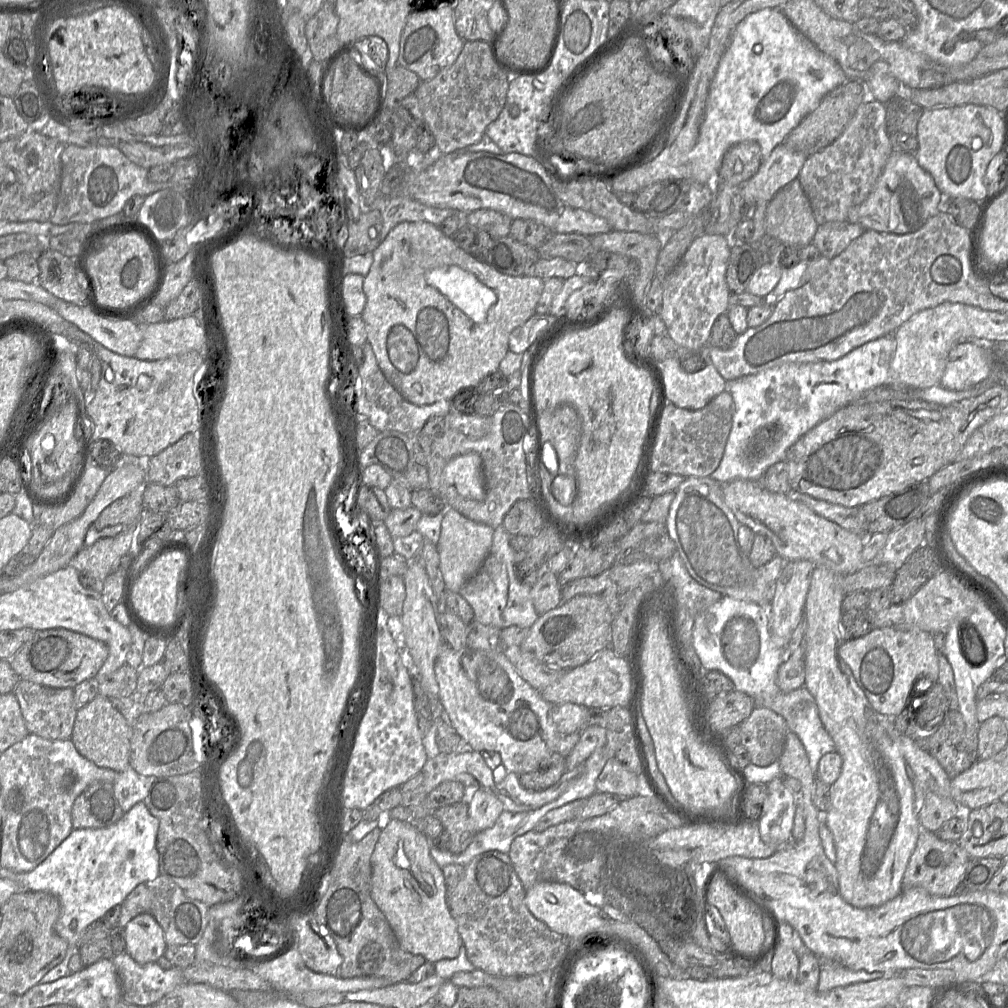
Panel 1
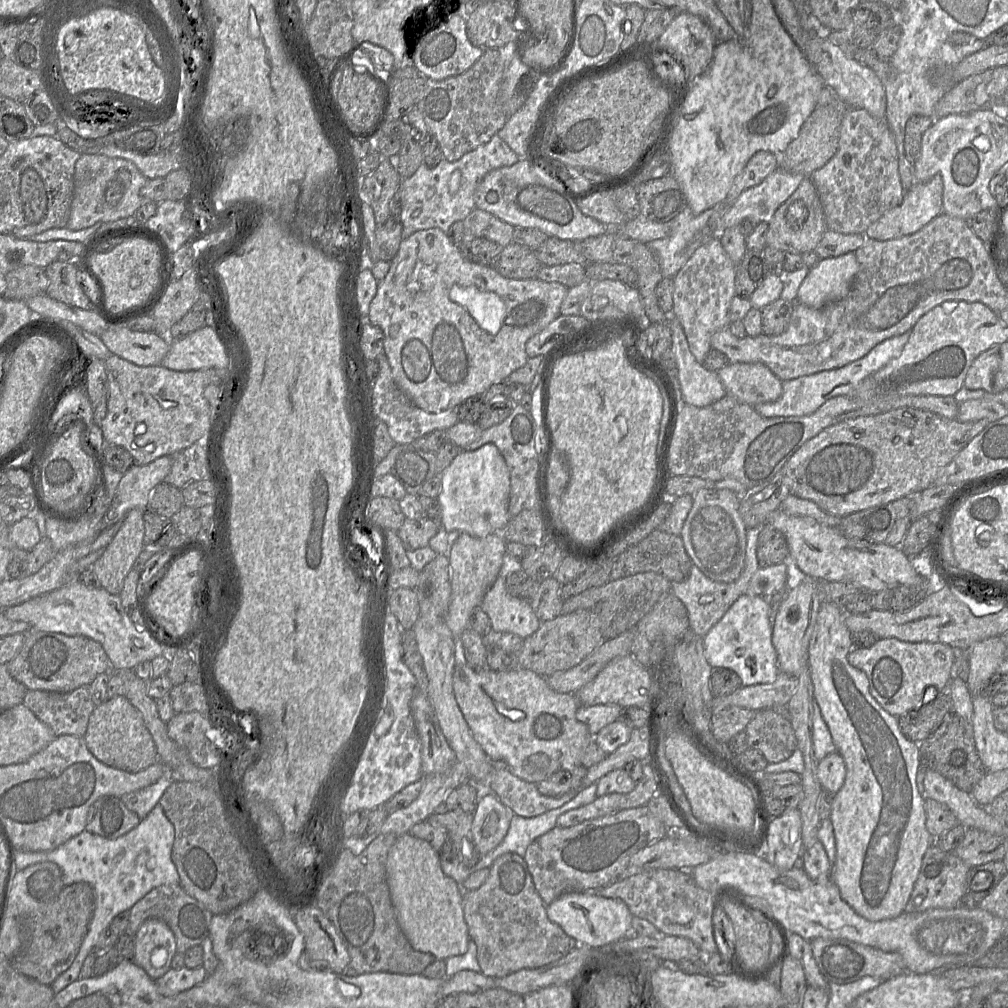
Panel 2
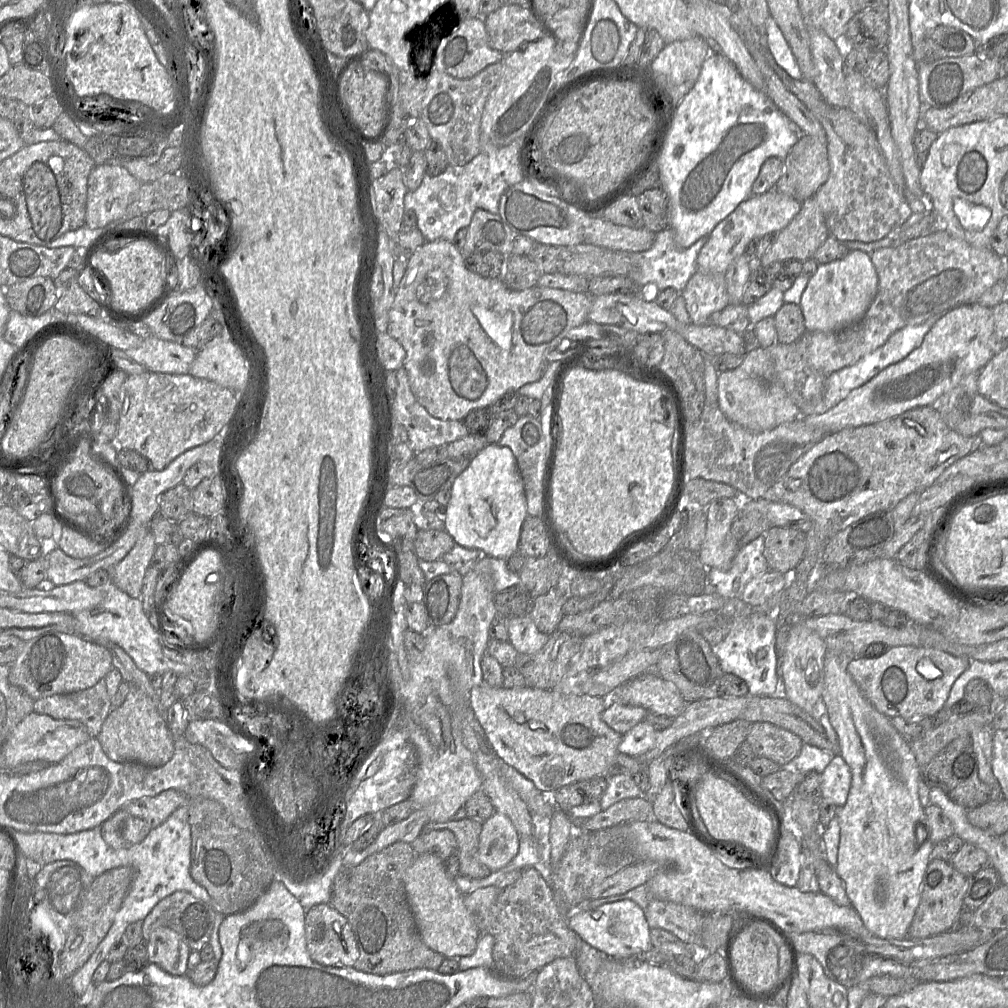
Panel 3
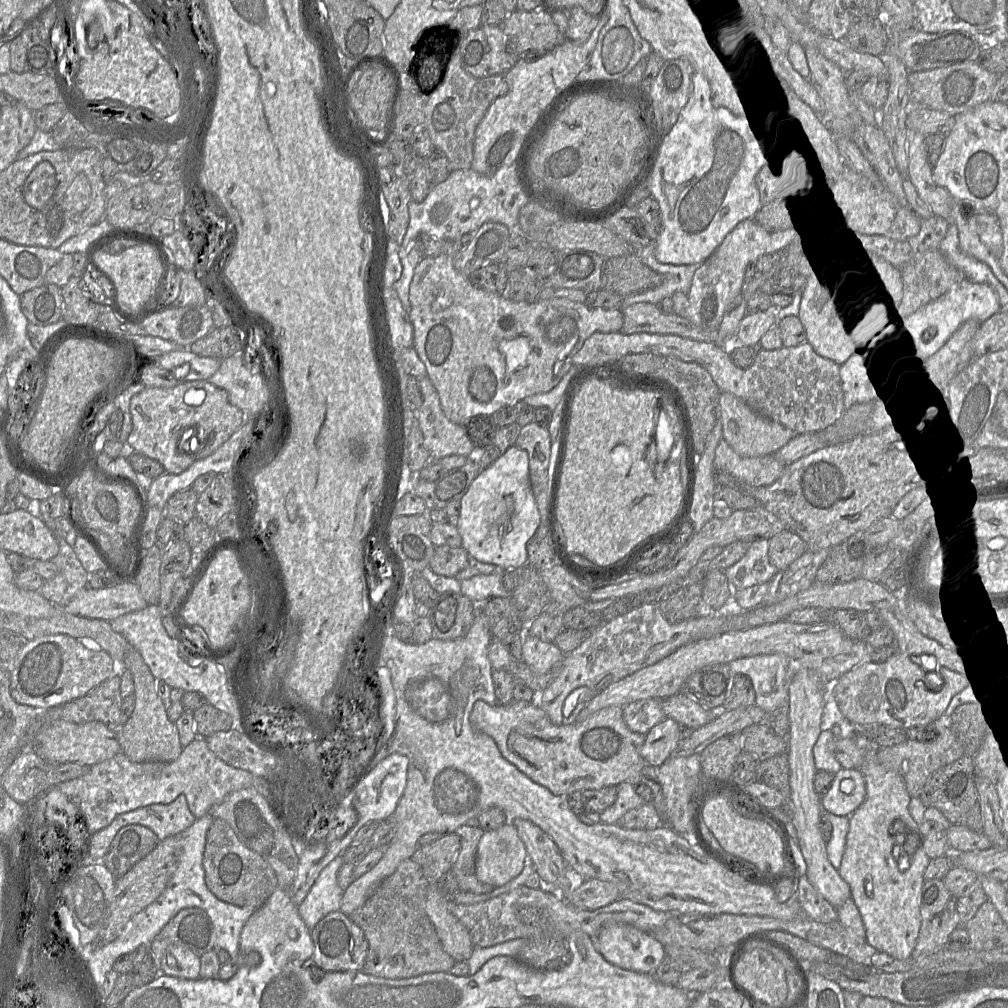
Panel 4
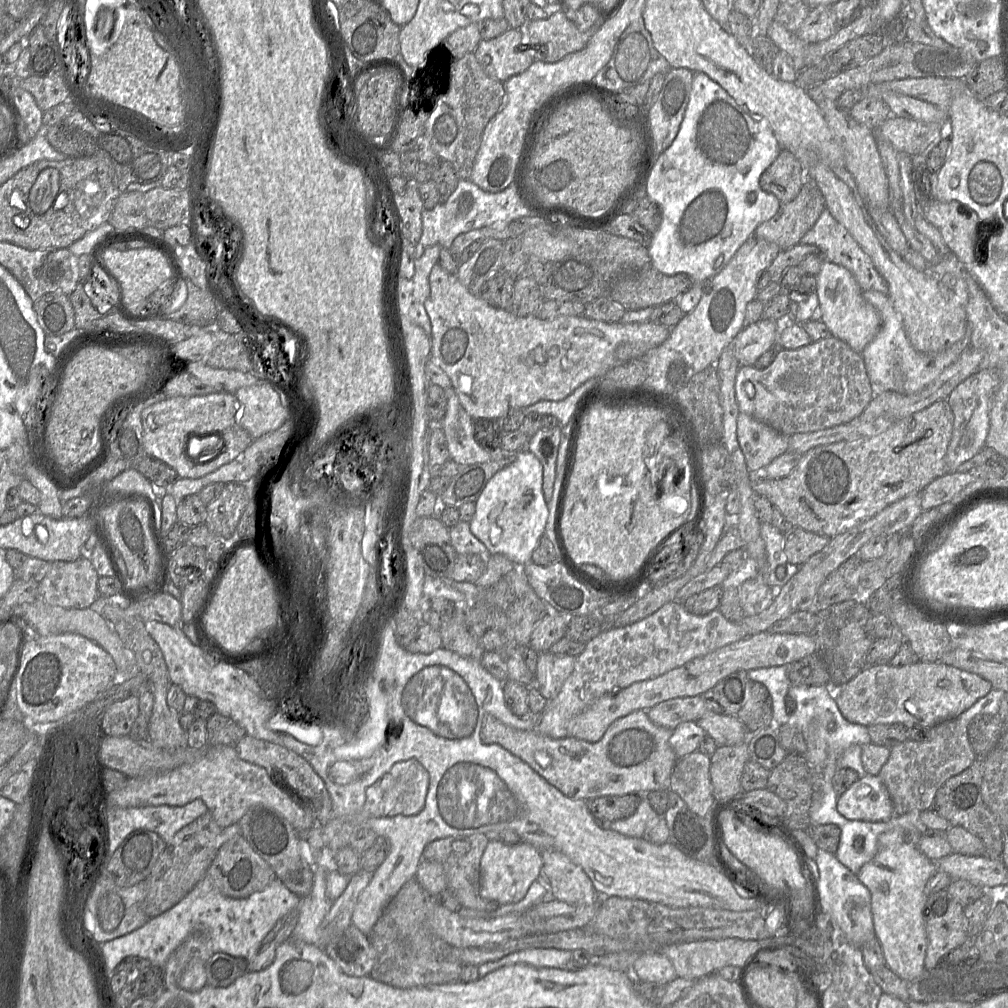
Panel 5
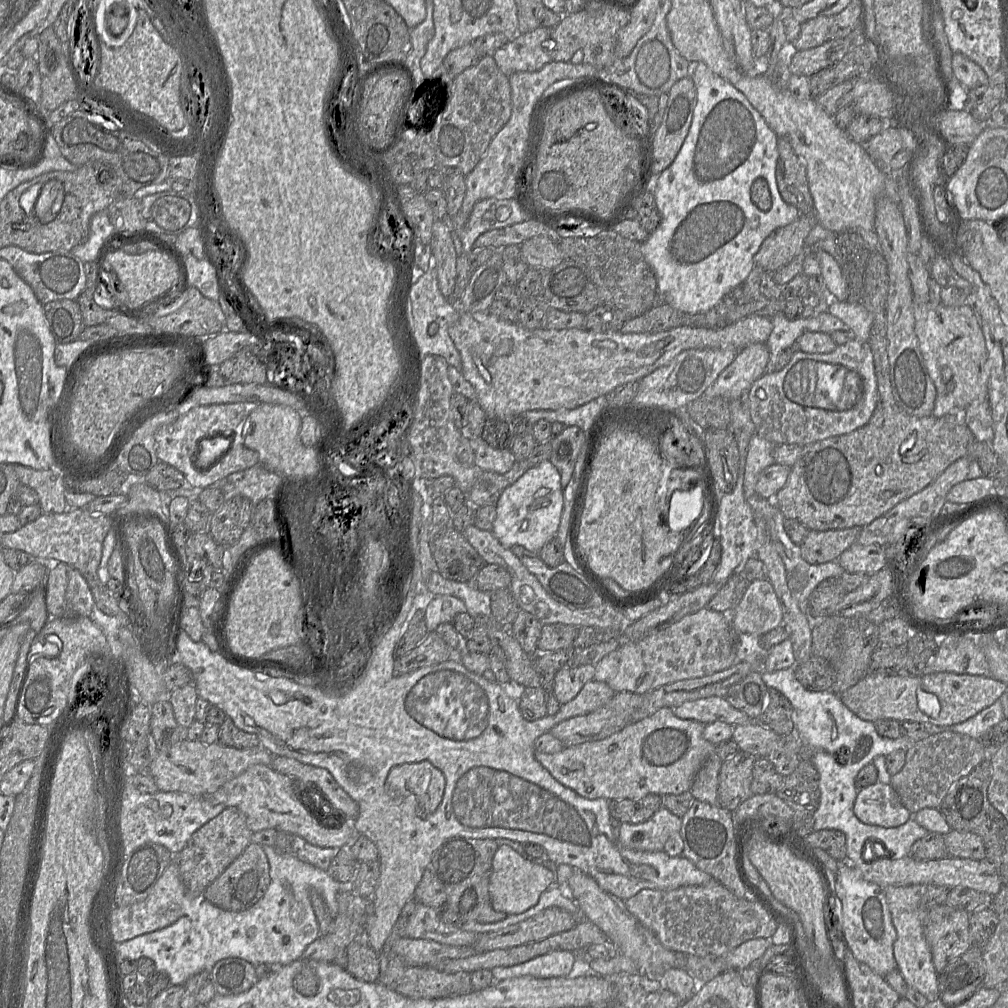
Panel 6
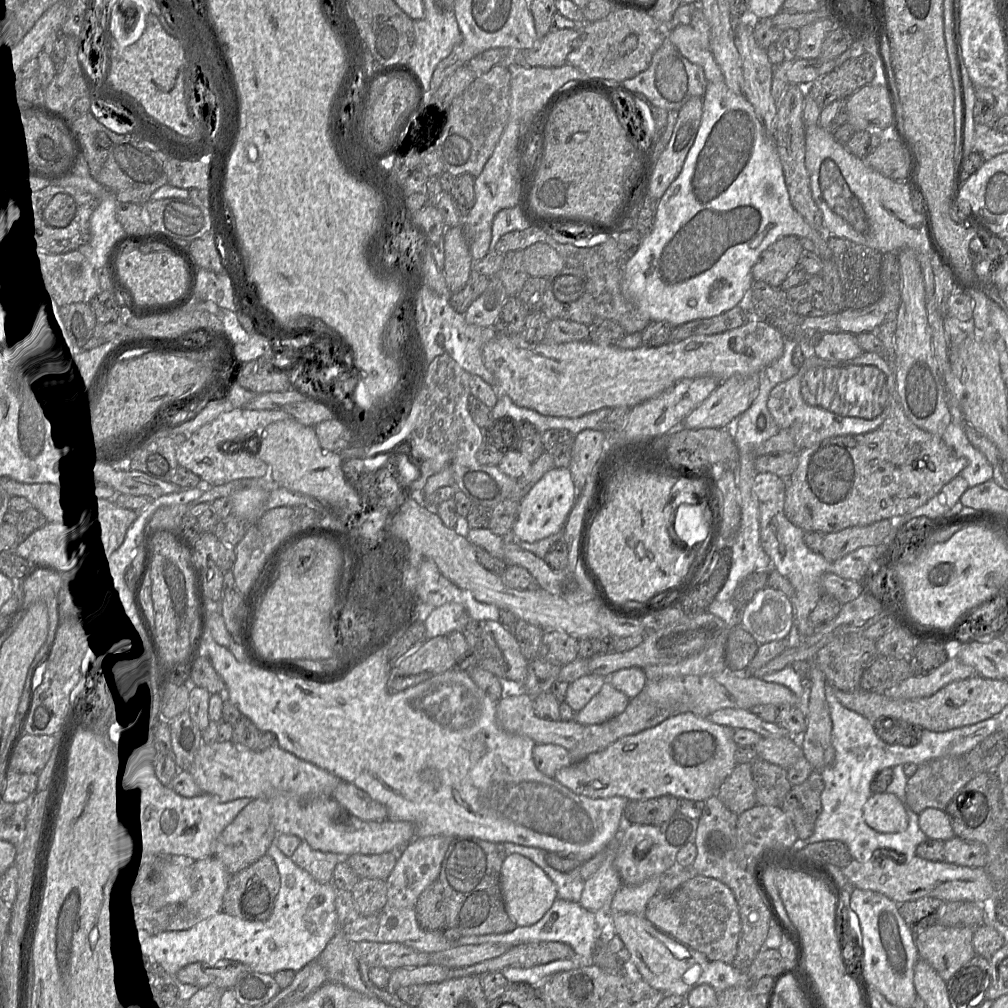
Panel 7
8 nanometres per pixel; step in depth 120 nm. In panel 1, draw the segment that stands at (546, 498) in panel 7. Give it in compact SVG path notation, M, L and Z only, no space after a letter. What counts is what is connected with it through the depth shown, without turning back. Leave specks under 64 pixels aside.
M476 452L451 458L442 471L442 479L467 499L480 501L486 496L482 459Z

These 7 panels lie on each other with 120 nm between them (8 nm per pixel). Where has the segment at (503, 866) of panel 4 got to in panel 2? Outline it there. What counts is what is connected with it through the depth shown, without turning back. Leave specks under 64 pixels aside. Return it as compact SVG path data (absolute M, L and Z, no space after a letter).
M484 791L473 813L472 835L480 856L494 850L506 836L512 812L491 792Z

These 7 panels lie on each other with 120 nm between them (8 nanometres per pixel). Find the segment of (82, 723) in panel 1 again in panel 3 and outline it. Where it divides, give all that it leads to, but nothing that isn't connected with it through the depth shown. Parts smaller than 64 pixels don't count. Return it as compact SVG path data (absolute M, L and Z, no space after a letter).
M131 686L124 703L109 713L96 738L105 754L118 763L160 767L169 762L175 752L173 734L163 714L152 699L135 686Z

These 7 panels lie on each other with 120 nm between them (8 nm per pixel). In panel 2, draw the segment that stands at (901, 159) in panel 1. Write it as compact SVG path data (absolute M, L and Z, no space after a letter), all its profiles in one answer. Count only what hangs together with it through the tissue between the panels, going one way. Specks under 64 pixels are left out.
M935 175L929 181L916 183L904 192L901 203L885 212L878 220L873 222L864 232L868 239L892 240L911 235L919 231L931 220L942 213L943 184L940 175Z

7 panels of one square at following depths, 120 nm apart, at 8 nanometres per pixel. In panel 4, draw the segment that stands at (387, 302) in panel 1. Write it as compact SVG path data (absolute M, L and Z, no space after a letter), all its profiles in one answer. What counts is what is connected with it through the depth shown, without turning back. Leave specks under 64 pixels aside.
M448 254L424 257L419 262L410 283L409 301L413 348L425 364L445 416L464 427L474 416L491 416L504 406L551 391L572 369L572 357L592 334L621 332L623 326L620 309L589 308L567 298L513 302L500 293L480 289L455 269L453 255Z

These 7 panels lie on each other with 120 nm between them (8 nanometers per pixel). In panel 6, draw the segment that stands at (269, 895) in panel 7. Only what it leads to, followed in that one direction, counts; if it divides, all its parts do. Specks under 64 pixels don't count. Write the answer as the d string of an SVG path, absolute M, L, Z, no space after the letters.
M251 842L241 855L204 890L202 895L207 901L222 910L241 912L250 909L263 898L270 882L269 860L262 846Z

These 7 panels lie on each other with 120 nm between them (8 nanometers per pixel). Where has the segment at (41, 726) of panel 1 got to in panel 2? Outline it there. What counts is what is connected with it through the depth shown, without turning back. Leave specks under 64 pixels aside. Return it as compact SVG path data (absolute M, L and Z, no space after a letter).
M83 685L71 692L27 690L23 704L46 724L56 737L83 737L90 715L96 707L89 692L89 685Z

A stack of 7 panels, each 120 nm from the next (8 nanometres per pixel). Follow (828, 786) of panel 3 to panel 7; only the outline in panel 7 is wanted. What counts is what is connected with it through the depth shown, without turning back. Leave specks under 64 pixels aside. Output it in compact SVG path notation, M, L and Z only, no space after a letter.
M873 793L863 807L863 819L880 833L900 833L908 827L908 815L902 801L894 794Z

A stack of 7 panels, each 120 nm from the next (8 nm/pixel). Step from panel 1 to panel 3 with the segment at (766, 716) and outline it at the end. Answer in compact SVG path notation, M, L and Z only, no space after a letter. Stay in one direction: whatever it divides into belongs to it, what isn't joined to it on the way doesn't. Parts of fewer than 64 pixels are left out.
M769 722L752 723L746 741L757 756L768 758L781 766L793 760L803 745L799 736Z

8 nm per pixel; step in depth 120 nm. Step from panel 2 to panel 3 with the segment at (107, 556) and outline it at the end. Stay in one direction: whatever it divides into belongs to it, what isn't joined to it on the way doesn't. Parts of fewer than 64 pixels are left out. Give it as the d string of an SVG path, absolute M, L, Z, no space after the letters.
M148 525L148 532L119 563L109 569L111 583L129 596L140 599L144 578L156 547Z

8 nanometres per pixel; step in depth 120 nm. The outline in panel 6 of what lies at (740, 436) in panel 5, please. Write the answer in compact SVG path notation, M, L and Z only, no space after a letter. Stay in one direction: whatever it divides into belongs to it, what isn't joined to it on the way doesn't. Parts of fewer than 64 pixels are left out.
M754 434L748 445L745 467L745 497L750 498L755 492L757 480L764 469L775 463L773 451L776 445L760 434Z

